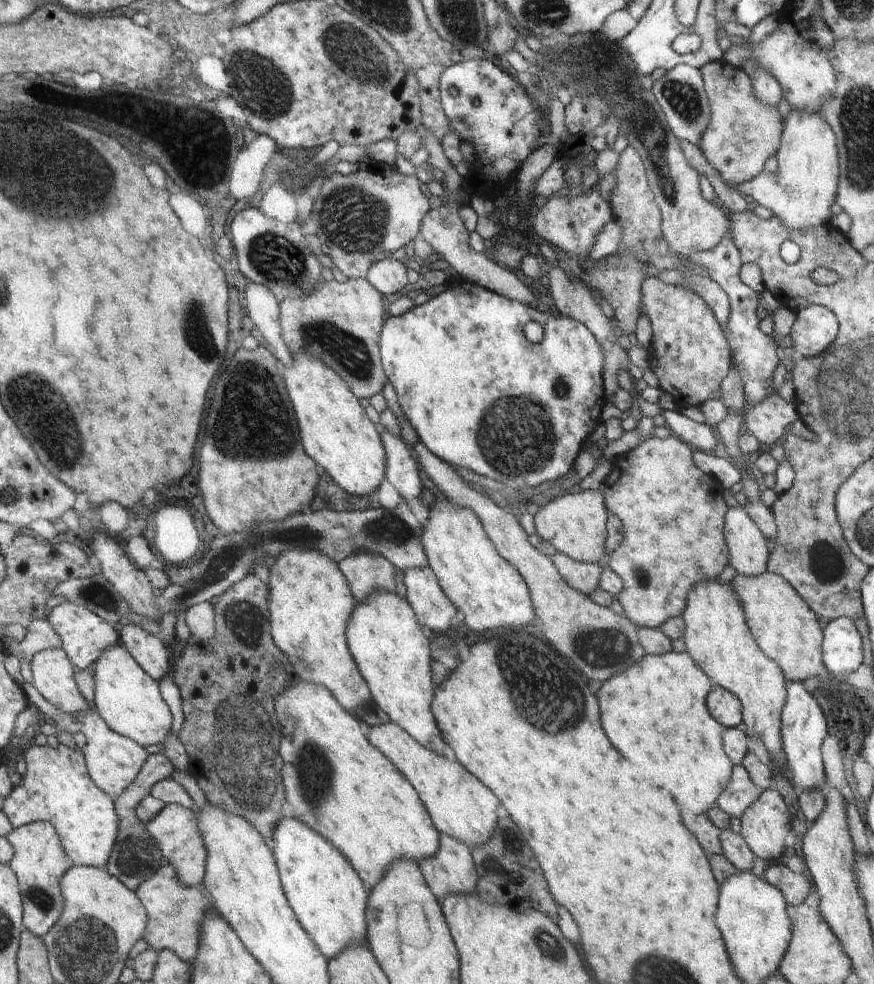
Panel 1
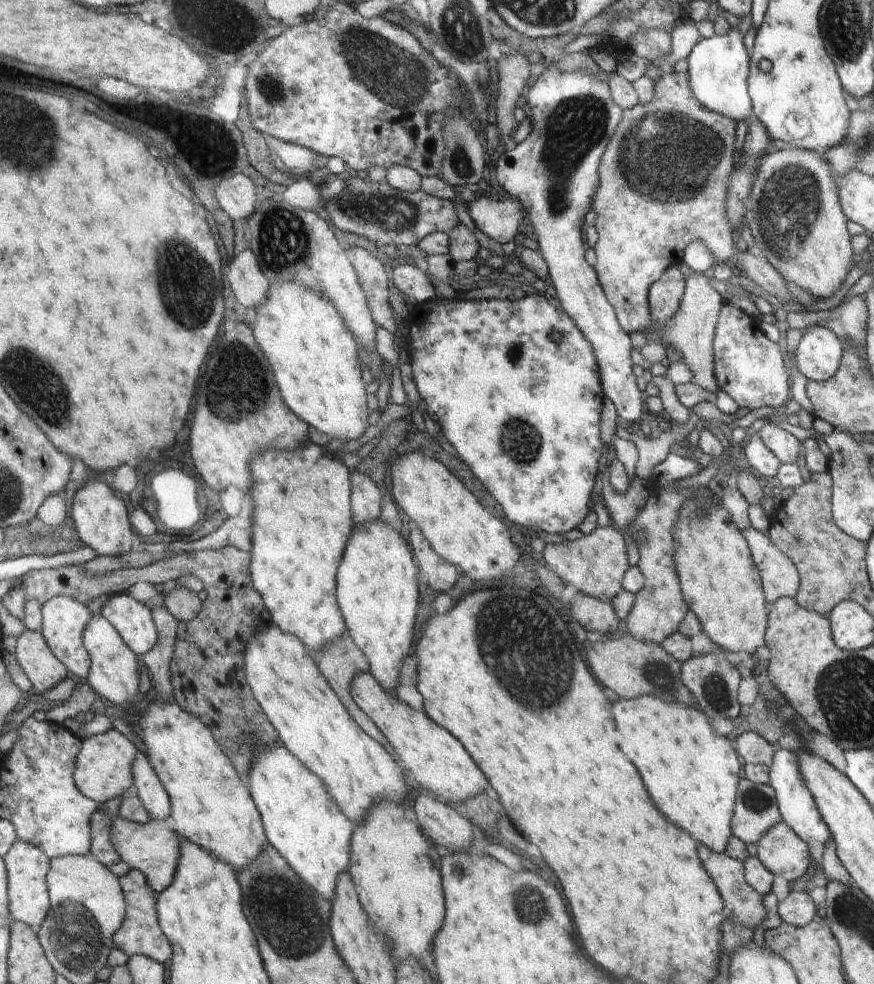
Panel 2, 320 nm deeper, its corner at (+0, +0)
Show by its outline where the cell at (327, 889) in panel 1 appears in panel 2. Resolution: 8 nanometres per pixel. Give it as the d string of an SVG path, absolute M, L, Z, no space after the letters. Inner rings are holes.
M274 744L272 748L262 748L262 752L256 754L252 764L254 766L250 767L245 780L260 810L268 842L287 860L298 876L306 881L306 885L310 885L321 897L332 902L332 897L336 894L338 875L346 871L349 866L349 844L356 830L354 824L327 791L323 780L304 766L294 754L290 754L282 744Z

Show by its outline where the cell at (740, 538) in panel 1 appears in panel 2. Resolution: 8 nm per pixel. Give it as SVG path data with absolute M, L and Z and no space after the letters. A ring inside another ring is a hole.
M749 527L742 530L742 536L749 544L769 605L784 596L795 599L800 587L800 573L793 561L774 545L767 533Z

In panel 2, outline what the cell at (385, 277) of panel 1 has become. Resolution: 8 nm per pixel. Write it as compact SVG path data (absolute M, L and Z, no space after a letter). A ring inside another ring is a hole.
M402 264L390 271L395 287L410 302L426 303L437 299L433 285L428 280L423 266Z

